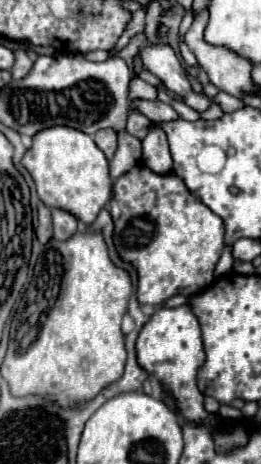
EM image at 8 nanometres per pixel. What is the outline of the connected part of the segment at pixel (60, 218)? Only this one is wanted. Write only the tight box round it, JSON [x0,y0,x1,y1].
[52,208,78,240]

